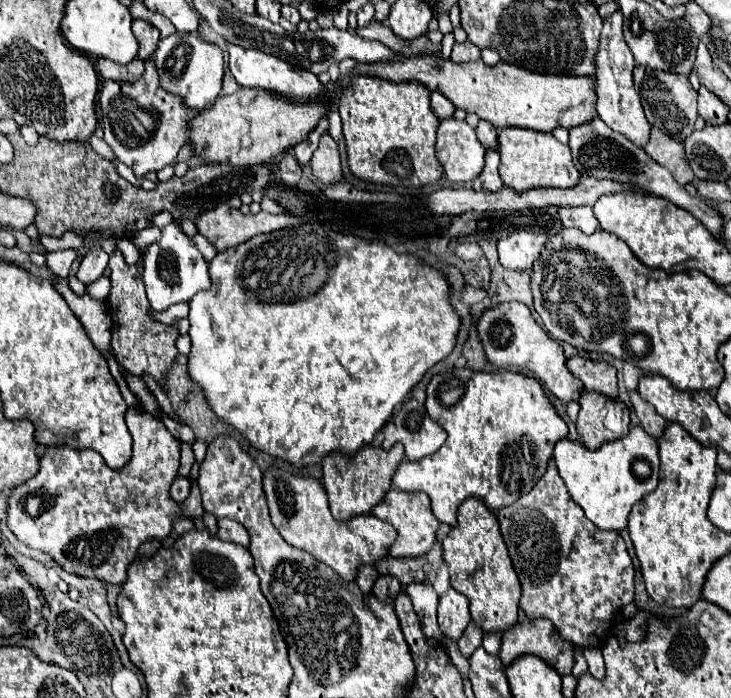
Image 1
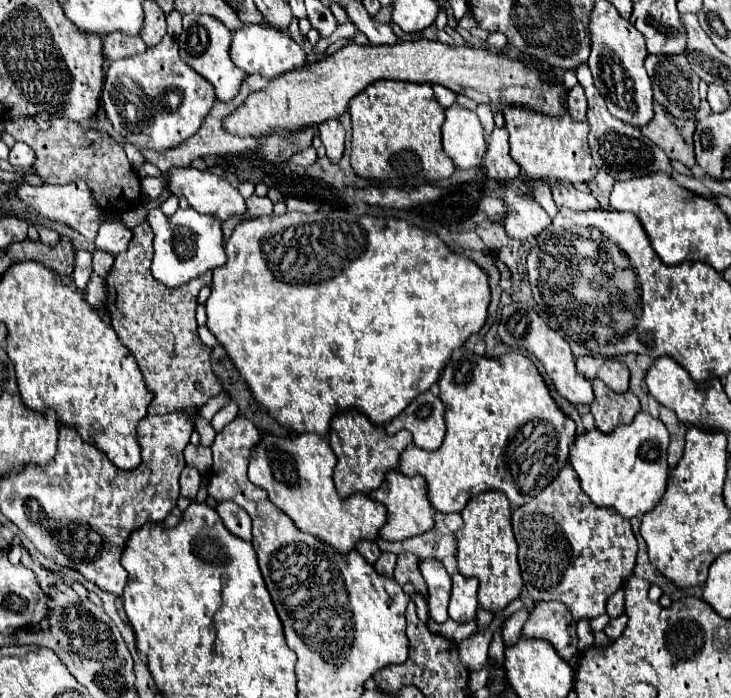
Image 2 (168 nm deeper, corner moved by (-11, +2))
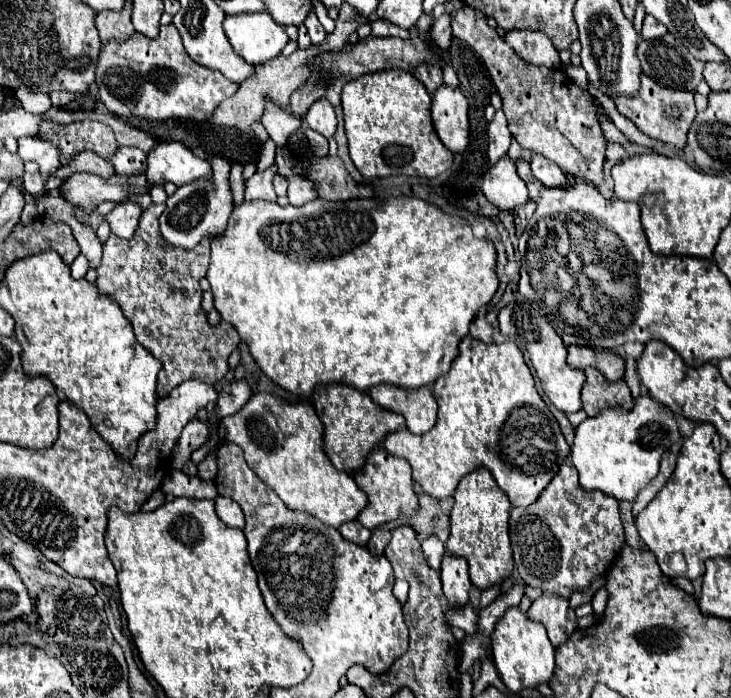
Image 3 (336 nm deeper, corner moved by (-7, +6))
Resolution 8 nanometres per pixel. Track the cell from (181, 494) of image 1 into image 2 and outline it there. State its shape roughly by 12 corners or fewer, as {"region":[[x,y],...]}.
{"region":[[195,467],[181,473],[181,495],[195,499],[201,475]]}

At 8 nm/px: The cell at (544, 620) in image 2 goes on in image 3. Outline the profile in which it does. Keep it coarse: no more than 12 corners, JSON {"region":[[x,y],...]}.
{"region":[[541,595],[527,617],[545,625],[553,647],[577,629],[575,611],[559,595]]}

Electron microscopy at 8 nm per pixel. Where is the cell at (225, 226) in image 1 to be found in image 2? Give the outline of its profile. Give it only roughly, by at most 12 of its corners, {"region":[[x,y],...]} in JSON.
{"region":[[175,167],[145,177],[145,199],[165,189],[203,215],[245,219],[245,199],[211,171]]}

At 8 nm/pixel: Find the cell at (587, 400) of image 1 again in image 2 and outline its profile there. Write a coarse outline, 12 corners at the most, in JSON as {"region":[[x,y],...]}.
{"region":[[593,379],[591,415],[603,433],[631,423],[639,399]]}

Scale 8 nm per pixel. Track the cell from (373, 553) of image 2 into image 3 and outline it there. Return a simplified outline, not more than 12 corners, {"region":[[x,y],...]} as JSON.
{"region":[[351,521],[339,527],[345,539],[367,545],[371,531]]}

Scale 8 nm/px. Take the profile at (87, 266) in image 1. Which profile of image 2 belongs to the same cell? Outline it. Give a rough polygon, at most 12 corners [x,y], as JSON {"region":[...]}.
{"region":[[103,221],[95,247],[123,253],[133,231],[123,221]]}

